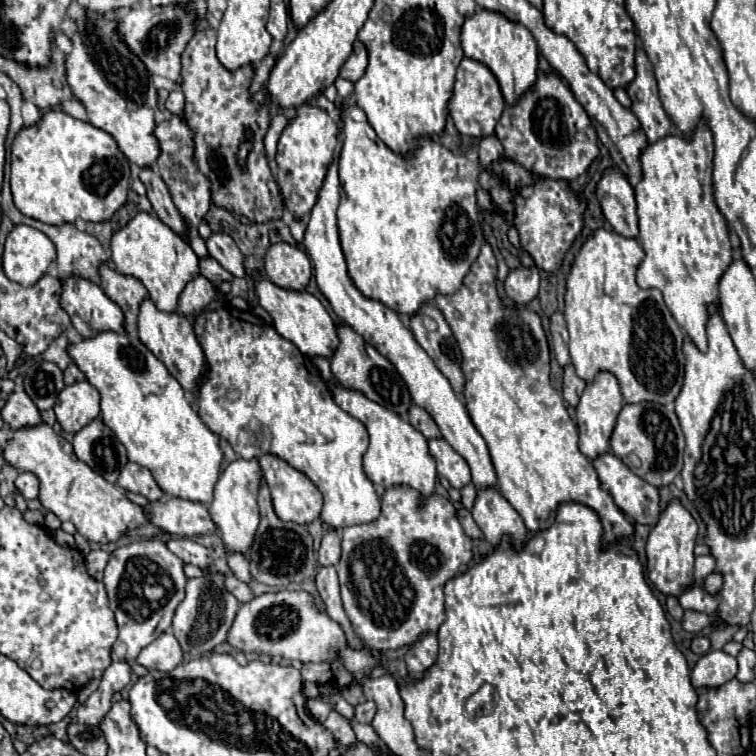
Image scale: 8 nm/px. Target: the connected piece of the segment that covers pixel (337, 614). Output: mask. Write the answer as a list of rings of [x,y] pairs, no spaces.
[[[328,565],[328,567],[320,567],[318,569],[318,575],[316,575],[316,587],[318,587],[318,593],[326,605],[326,613],[338,621],[342,627],[344,627],[344,633],[348,637],[348,643],[352,647],[360,647],[362,641],[354,635],[352,627],[350,627],[350,621],[344,613],[344,607],[342,607],[342,599],[340,599],[340,585],[338,585],[338,575],[336,575],[336,567],[334,565]]]

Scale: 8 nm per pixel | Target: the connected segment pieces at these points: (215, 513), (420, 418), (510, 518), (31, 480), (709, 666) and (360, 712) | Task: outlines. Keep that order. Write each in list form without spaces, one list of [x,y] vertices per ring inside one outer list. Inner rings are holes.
[[[236,459],[232,461],[224,473],[220,475],[220,479],[216,481],[216,489],[214,489],[214,501],[210,505],[210,515],[214,519],[214,523],[218,525],[218,531],[222,533],[222,539],[228,547],[228,551],[238,551],[238,553],[248,553],[258,523],[260,523],[260,513],[258,513],[258,505],[256,505],[256,497],[258,497],[258,487],[264,481],[262,477],[262,469],[258,459]]]
[[[412,405],[412,407],[408,409],[408,421],[410,421],[426,439],[442,437],[438,425],[434,423],[434,419],[432,419],[424,409],[420,409],[420,407],[416,407],[416,405]],[[410,417],[412,417],[412,419],[410,419]]]
[[[494,487],[478,489],[472,517],[492,545],[498,545],[504,533],[512,535],[516,547],[520,547],[520,543],[526,539],[526,525],[522,517]]]
[[[20,473],[16,477],[16,489],[22,493],[22,497],[26,501],[38,497],[38,485],[40,485],[40,481],[34,473]]]
[[[708,651],[694,665],[690,679],[694,689],[700,687],[720,687],[726,681],[734,679],[738,671],[738,663],[732,655],[724,651]]]
[[[364,701],[364,703],[356,705],[356,721],[372,723],[374,715],[376,715],[376,703],[374,701]]]

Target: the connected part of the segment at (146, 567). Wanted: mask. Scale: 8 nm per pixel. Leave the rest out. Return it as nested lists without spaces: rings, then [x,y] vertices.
[[[138,541],[118,547],[104,569],[104,587],[118,623],[118,639],[112,647],[112,661],[136,661],[140,651],[162,635],[170,625],[178,603],[184,599],[184,563],[166,543]]]

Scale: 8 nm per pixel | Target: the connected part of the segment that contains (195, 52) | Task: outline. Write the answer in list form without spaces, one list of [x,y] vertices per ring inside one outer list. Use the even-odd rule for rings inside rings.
[[[208,25],[204,33],[196,33],[190,39],[182,53],[180,89],[186,97],[186,109],[182,117],[194,133],[194,163],[210,181],[212,205],[224,207],[256,223],[280,219],[284,205],[262,143],[272,119],[272,105],[268,101],[266,87],[262,87],[256,99],[250,93],[254,65],[244,65],[244,69],[228,73],[228,69],[224,69],[224,65],[220,65],[216,59],[214,45],[216,29]],[[246,131],[252,131],[252,149],[246,159],[246,169],[240,169],[236,153],[246,137]]]

